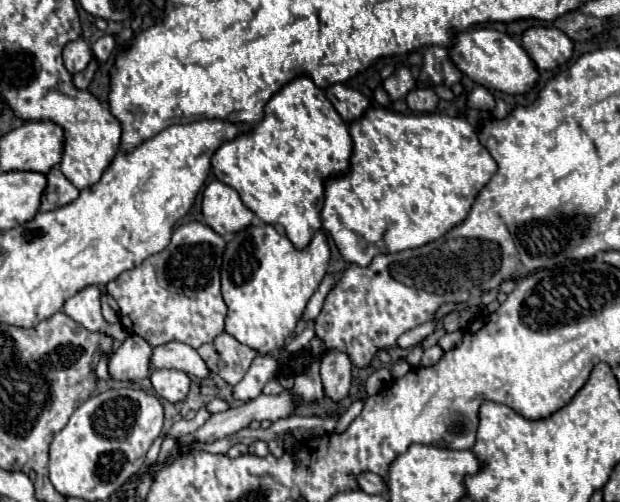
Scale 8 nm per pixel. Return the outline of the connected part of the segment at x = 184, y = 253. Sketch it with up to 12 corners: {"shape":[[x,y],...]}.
{"shape":[[178,225],[104,285],[152,347],[224,331],[224,239]]}

